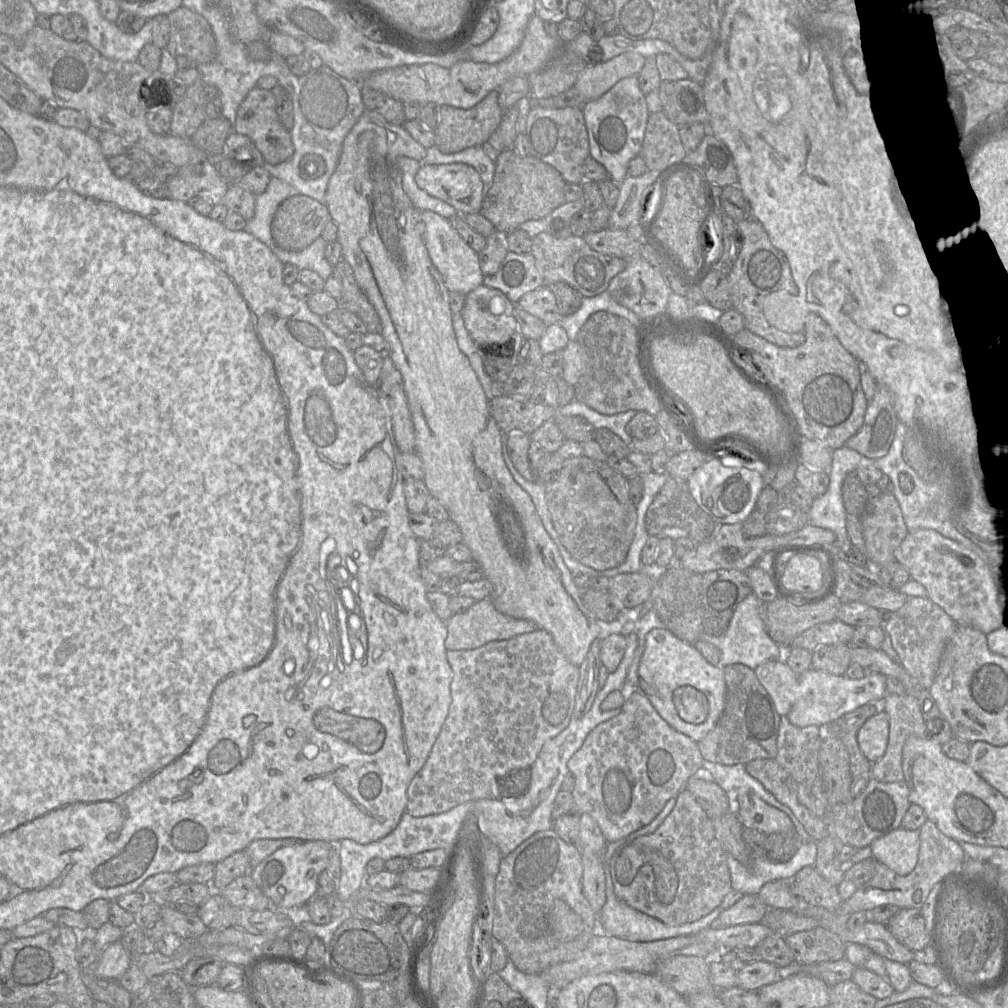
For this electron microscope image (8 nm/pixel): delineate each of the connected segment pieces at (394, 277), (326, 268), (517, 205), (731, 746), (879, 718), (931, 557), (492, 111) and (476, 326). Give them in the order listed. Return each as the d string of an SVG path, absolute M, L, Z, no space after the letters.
M365 109L343 140L336 169L327 186L325 205L331 220L337 226L337 241L341 245L342 259L351 266L358 287L378 314L381 322L381 335L390 346L390 358L402 375L404 392L415 429L415 452L423 463L424 483L429 490L430 497L438 499L447 509L450 520L453 520L459 526L462 533L462 541L471 550L472 559L481 565L484 577L492 583L492 593L488 598L492 600L495 608L504 615L531 621L537 626L537 629L547 631L565 657L579 667L585 660L592 642L595 639L600 639L604 634L604 625L598 622L583 604L581 590L573 582L571 571L565 565L557 546L545 530L530 495L514 480L507 468L502 455L503 432L499 429L490 413L489 400L485 396L475 371L472 369L468 358L458 346L452 322L453 313L449 305L449 291L444 284L441 274L434 267L428 255L420 231L420 211L415 208L404 192L401 171L397 165L399 156L406 156L423 163L425 154L426 148L414 140L401 125L390 124L382 115Z
M317 238L307 248L300 252L285 252L276 250L274 254L283 264L292 264L299 271L308 269L316 272L324 281L334 272L334 266L325 258L326 242L323 238Z
M507 148L499 152L495 159L493 183L483 197L480 213L493 224L496 231L507 234L528 220L546 217L565 203L565 185L566 181L553 166Z
M730 664L723 667L723 670L726 705L716 726L698 742L703 759L723 765L746 765L755 759L776 759L781 715L771 696L750 667Z
M879 711L868 718L857 734L859 747L866 758L875 763L885 754L889 739L889 715Z
M932 529L908 531L905 539L894 551L895 559L910 573L913 580L921 583L927 590L927 598L940 606L958 626L975 628L993 638L1006 627L1006 616L1001 602L1001 585L992 567L976 552L947 538Z
M492 90L483 100L469 109L440 106L439 121L434 129L435 144L443 153L455 153L472 146L481 146L498 128L504 110L498 104L498 90Z
M484 284L465 295L464 307L461 311L464 325L474 343L483 349L507 347L518 334L518 323L514 317L515 304L500 290Z

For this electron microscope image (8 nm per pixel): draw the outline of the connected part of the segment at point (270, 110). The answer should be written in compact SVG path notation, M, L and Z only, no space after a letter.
M255 86L249 91L237 110L233 131L248 137L265 162L271 165L287 161L293 155L294 147L290 131L285 128L278 117L275 97L270 90Z

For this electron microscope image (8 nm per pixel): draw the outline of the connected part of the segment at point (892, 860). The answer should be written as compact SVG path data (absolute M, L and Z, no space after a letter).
M899 827L875 840L871 845L872 858L905 876L913 871L920 847L918 830Z

